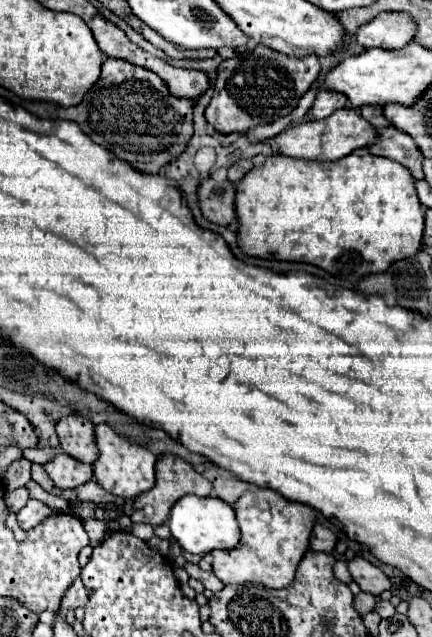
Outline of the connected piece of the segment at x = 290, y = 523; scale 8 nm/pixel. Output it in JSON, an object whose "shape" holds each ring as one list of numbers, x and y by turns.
{"shape":[[252,488,234,504,242,538,232,550,214,550,212,568,224,584,262,584,266,588,286,588,308,550,310,534,316,524,316,510,296,504,270,488]]}

